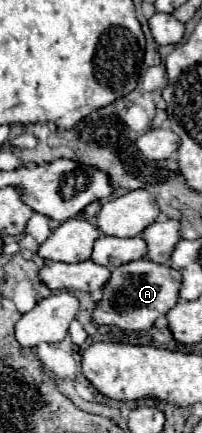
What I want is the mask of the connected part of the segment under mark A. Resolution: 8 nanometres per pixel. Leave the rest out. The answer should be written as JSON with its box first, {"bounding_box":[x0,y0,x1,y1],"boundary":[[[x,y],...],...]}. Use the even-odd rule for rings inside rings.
{"bounding_box":[93,258,181,332],"boundary":[[[149,258],[133,260],[113,270],[109,284],[103,288],[103,298],[93,310],[95,324],[115,324],[129,332],[141,332],[155,324],[157,316],[167,314],[179,302],[181,272],[165,264],[153,264]]]}

